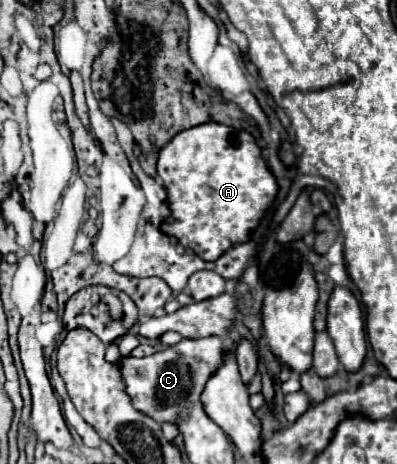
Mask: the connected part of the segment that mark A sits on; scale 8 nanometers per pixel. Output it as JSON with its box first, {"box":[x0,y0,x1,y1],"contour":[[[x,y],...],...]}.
{"box":[158,121,278,261],"contour":[[[214,121],[180,131],[168,145],[164,145],[158,157],[158,175],[164,181],[172,211],[162,223],[162,231],[176,237],[204,261],[216,261],[232,245],[246,243],[278,195],[276,177],[268,169],[256,139],[248,131]]]}

